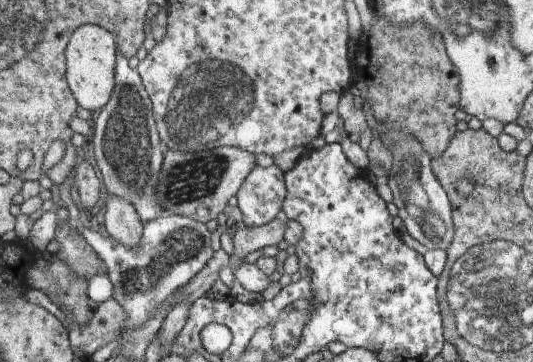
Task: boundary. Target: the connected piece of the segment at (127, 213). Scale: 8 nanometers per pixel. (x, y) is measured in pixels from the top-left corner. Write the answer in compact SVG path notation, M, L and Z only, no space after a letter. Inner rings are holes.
M109 194L104 215L105 230L114 241L135 248L142 241L143 224L129 200Z

